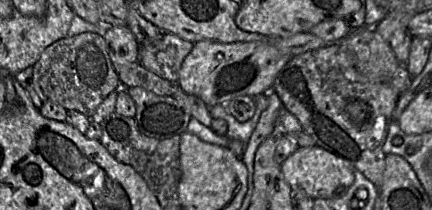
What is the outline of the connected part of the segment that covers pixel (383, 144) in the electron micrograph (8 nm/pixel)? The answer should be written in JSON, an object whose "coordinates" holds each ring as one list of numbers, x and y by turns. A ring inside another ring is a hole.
{"coordinates":[[364,26,351,30,332,46,291,56,278,73,270,92,275,92,285,110,298,119,301,130,312,137,314,145,342,159,354,170,361,172,375,187,380,188,386,155,396,154,405,159,405,154,414,153,414,147,406,147,406,142,394,145,397,135,393,112,398,98,408,87,410,78,407,67,397,60,389,43,382,39,374,27]]}

